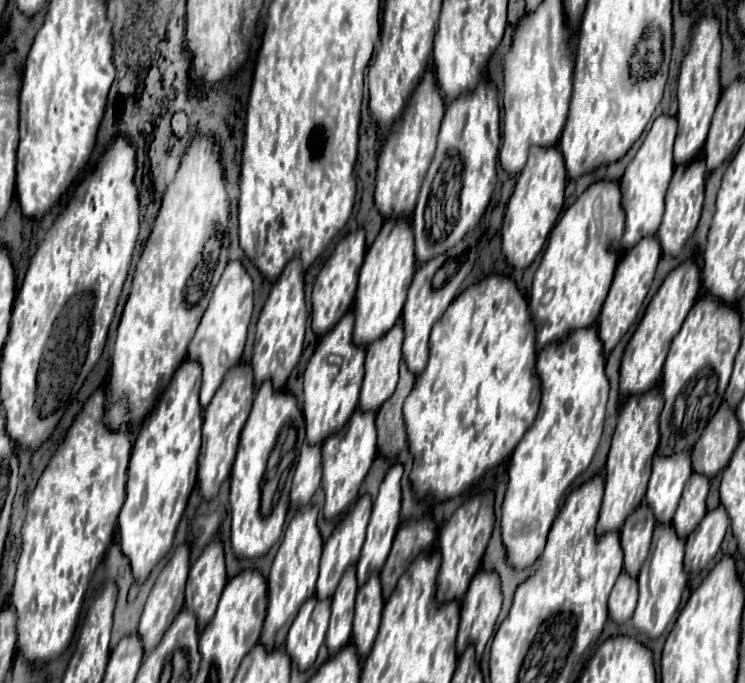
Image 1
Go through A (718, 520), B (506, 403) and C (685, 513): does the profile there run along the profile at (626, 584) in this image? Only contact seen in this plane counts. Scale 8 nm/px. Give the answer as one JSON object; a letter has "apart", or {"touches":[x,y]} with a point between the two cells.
{"A":"apart","B":"apart","C":"apart"}

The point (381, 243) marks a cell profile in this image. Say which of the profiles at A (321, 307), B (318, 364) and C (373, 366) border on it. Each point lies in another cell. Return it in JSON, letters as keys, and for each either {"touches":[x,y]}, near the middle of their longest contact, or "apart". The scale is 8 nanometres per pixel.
{"A":{"touches":[358,277]},"B":{"touches":[353,330]},"C":{"touches":[384,333]}}

